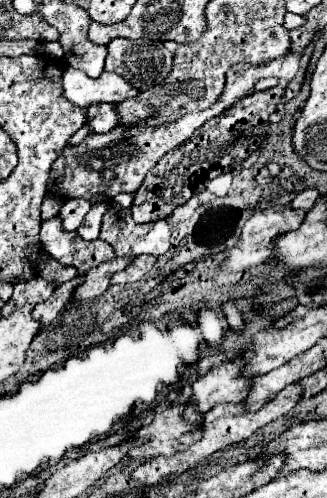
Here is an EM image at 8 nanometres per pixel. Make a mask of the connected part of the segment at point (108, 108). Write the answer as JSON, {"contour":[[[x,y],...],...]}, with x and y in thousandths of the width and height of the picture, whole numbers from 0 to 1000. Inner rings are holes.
{"contour":[[[281,209],[263,217],[263,241],[294,269],[318,269],[361,249],[355,209]]]}

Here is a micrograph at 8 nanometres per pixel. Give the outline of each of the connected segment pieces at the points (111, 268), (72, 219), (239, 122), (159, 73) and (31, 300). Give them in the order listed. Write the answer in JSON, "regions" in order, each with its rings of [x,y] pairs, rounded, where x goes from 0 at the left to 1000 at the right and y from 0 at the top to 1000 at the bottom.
{"regions":[[[[385,514],[385,518],[349,518],[336,526],[318,526],[306,534],[281,538],[281,542],[269,542],[257,570],[239,574],[232,586],[226,586],[226,602],[275,602],[275,598],[306,594],[312,586],[324,586],[324,578],[336,574],[336,558],[343,558],[336,546],[355,550],[355,546],[391,538],[398,526],[404,526],[398,514]]],[[[226,398],[226,402],[202,402],[196,410],[190,410],[190,418],[183,418],[183,442],[196,446],[196,462],[232,462],[245,450],[251,450],[251,442],[257,442],[257,434],[269,430],[269,422],[275,422],[275,406],[269,402],[257,402],[257,398]]],[[[850,169],[826,181],[777,185],[734,205],[722,205],[709,217],[697,217],[679,233],[636,241],[630,257],[648,257],[648,265],[624,265],[624,253],[599,261],[599,269],[544,293],[538,301],[514,305],[440,357],[428,373],[428,390],[410,390],[404,406],[404,438],[410,446],[465,446],[495,442],[520,434],[520,426],[587,398],[599,373],[624,365],[642,349],[642,341],[667,337],[679,345],[703,345],[709,337],[740,333],[740,325],[783,301],[795,301],[795,285],[813,273],[813,261],[826,253],[826,233],[844,225],[844,213],[869,189],[869,173]]],[[[355,76],[330,88],[324,141],[373,153],[428,185],[502,165],[526,141],[526,104],[495,84],[465,88],[446,80]]],[[[110,554],[110,562],[92,562],[92,566],[61,566],[40,574],[37,596],[15,608],[3,622],[3,635],[28,635],[52,618],[73,614],[73,610],[116,610],[116,606],[135,606],[147,602],[165,586],[171,574]]]]}

